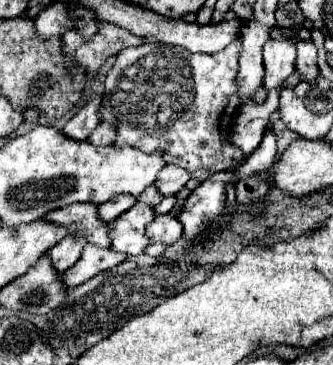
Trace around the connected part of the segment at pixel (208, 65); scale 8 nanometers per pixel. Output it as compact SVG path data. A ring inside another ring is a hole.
M232 40L224 50L216 54L192 54L182 50L182 46L166 44L142 44L136 48L124 48L118 52L114 66L106 76L106 90L100 108L100 118L118 124L116 146L136 146L142 152L164 152L168 164L182 166L198 180L206 180L214 172L226 172L244 162L238 148L230 142L230 126L234 112L238 108L238 58L242 50L242 40Z

